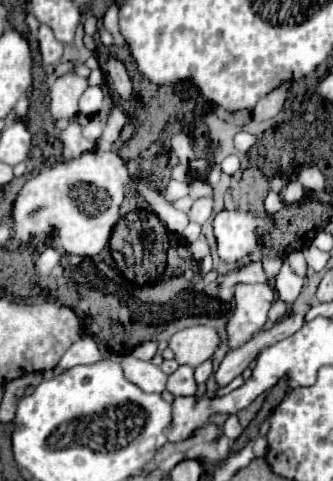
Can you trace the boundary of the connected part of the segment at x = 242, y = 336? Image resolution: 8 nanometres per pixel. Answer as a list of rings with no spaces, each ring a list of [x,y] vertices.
[[[236,284],[236,308],[228,320],[230,348],[238,348],[262,330],[274,290],[268,284]]]

